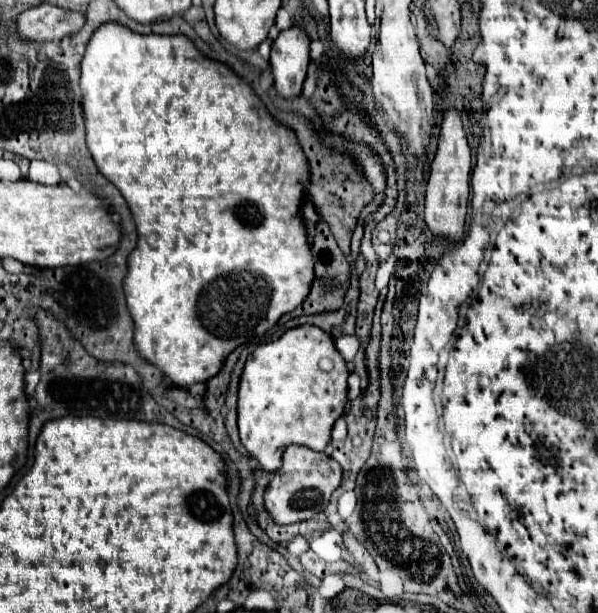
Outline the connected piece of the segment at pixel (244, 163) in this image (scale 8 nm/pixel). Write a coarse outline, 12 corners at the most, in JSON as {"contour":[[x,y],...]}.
{"contour":[[109,22],[87,148],[135,350],[213,378],[309,294],[305,154],[185,36]]}

